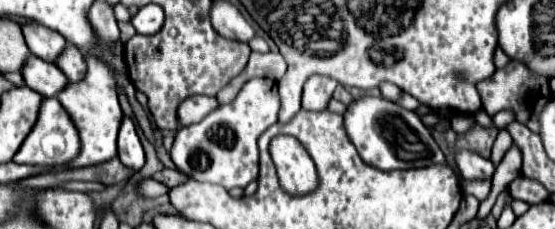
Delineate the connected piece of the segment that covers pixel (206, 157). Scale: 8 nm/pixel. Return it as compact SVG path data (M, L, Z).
M252 78L242 86L238 92L236 100L230 104L220 106L218 110L210 112L204 120L184 126L178 130L174 146L172 146L172 162L176 168L184 168L184 174L198 180L198 182L210 182L210 184L220 184L226 190L230 188L246 188L252 180L258 178L260 174L260 162L258 162L258 138L264 130L268 130L272 124L278 120L278 110L280 110L280 100L278 100L278 90L276 84L268 78Z

